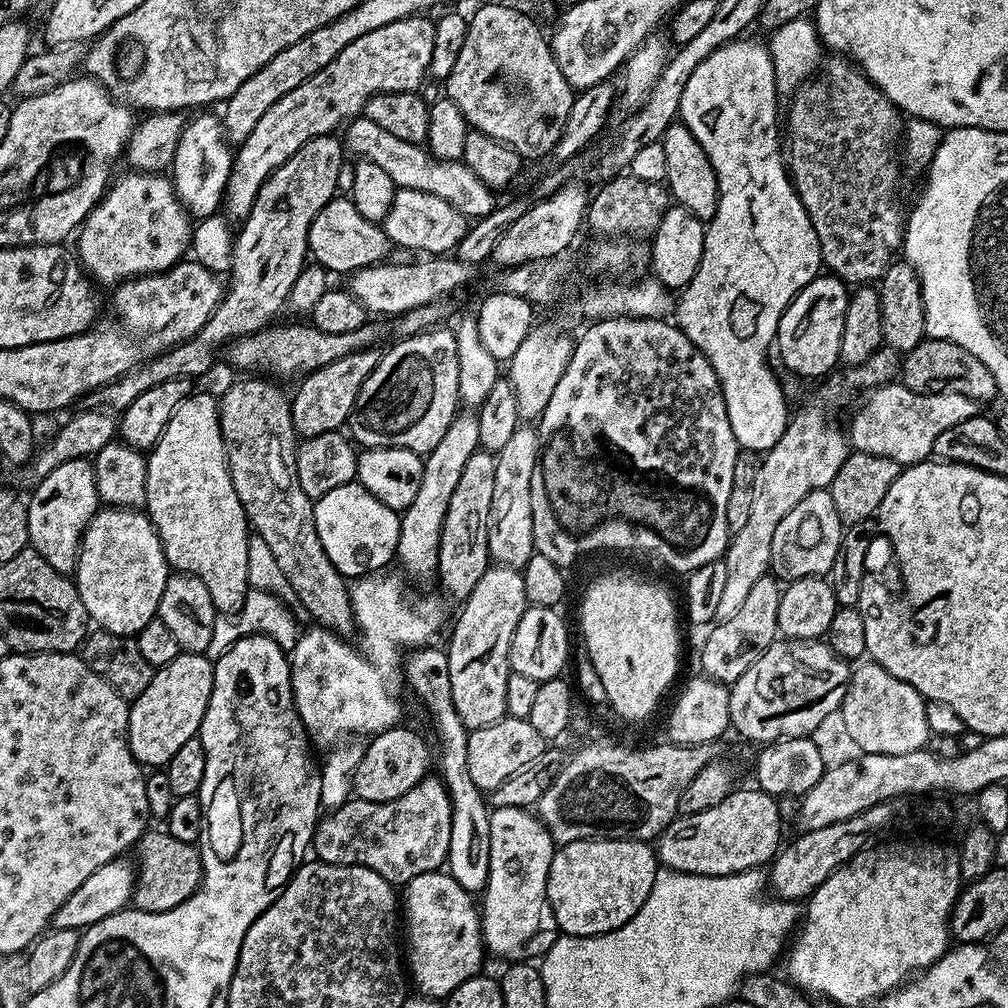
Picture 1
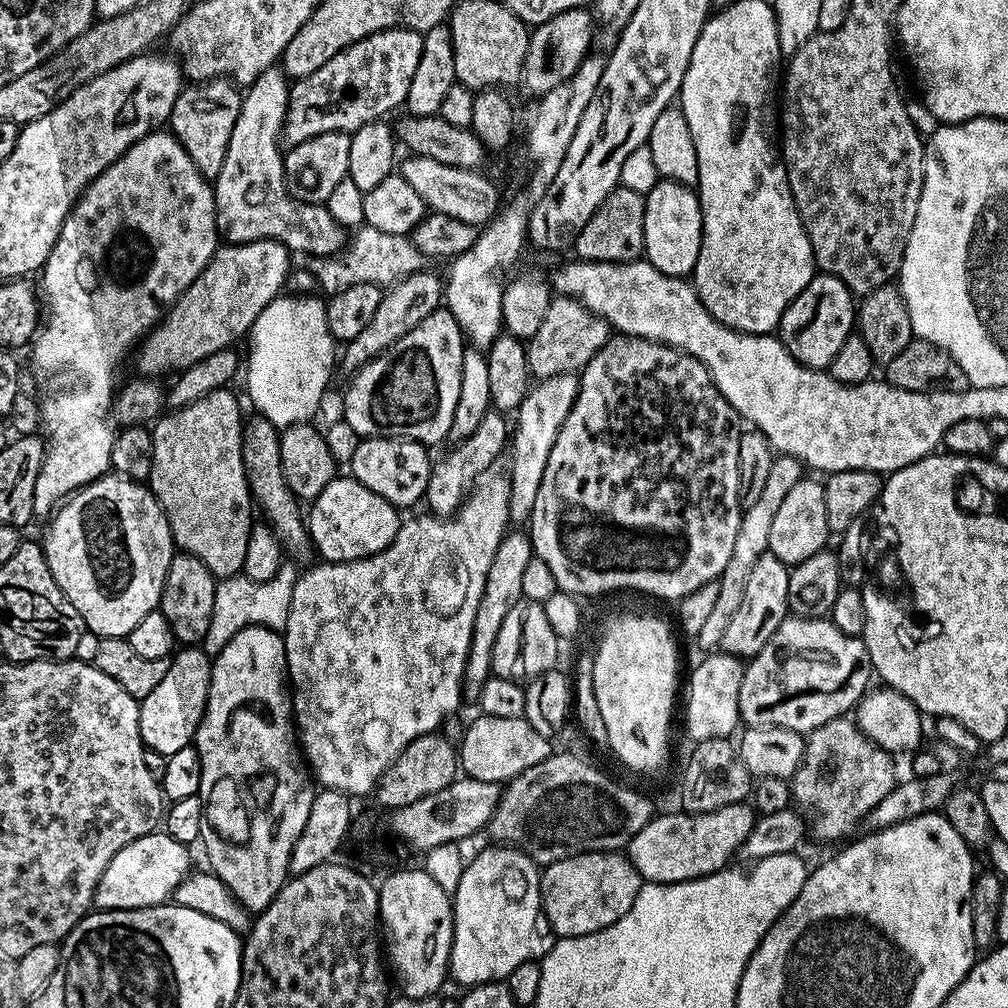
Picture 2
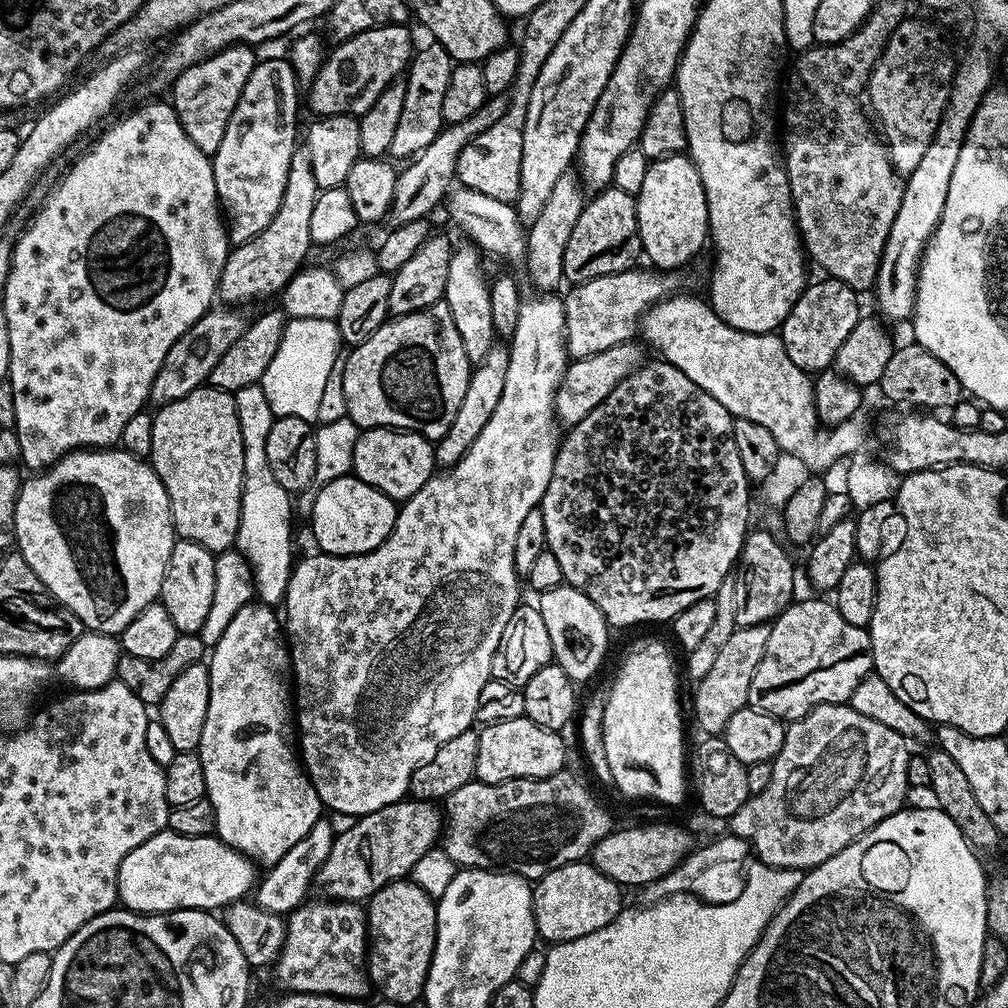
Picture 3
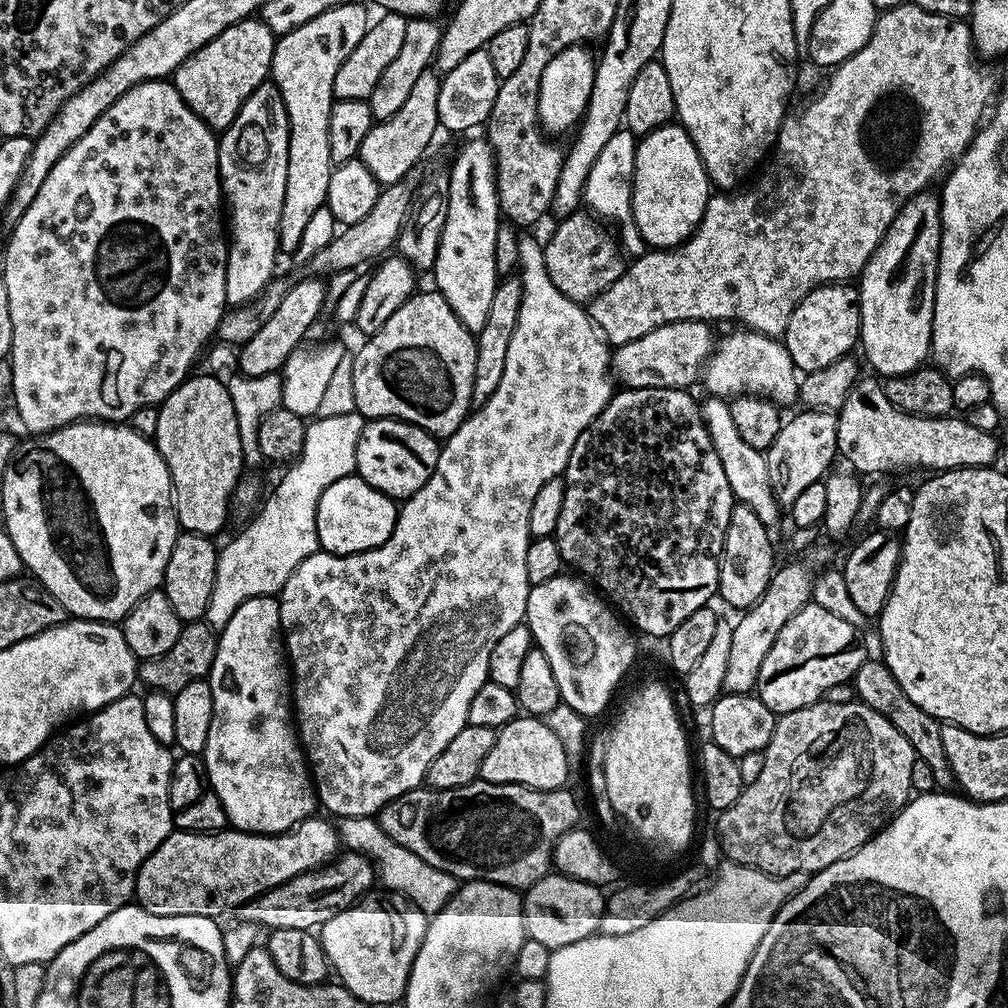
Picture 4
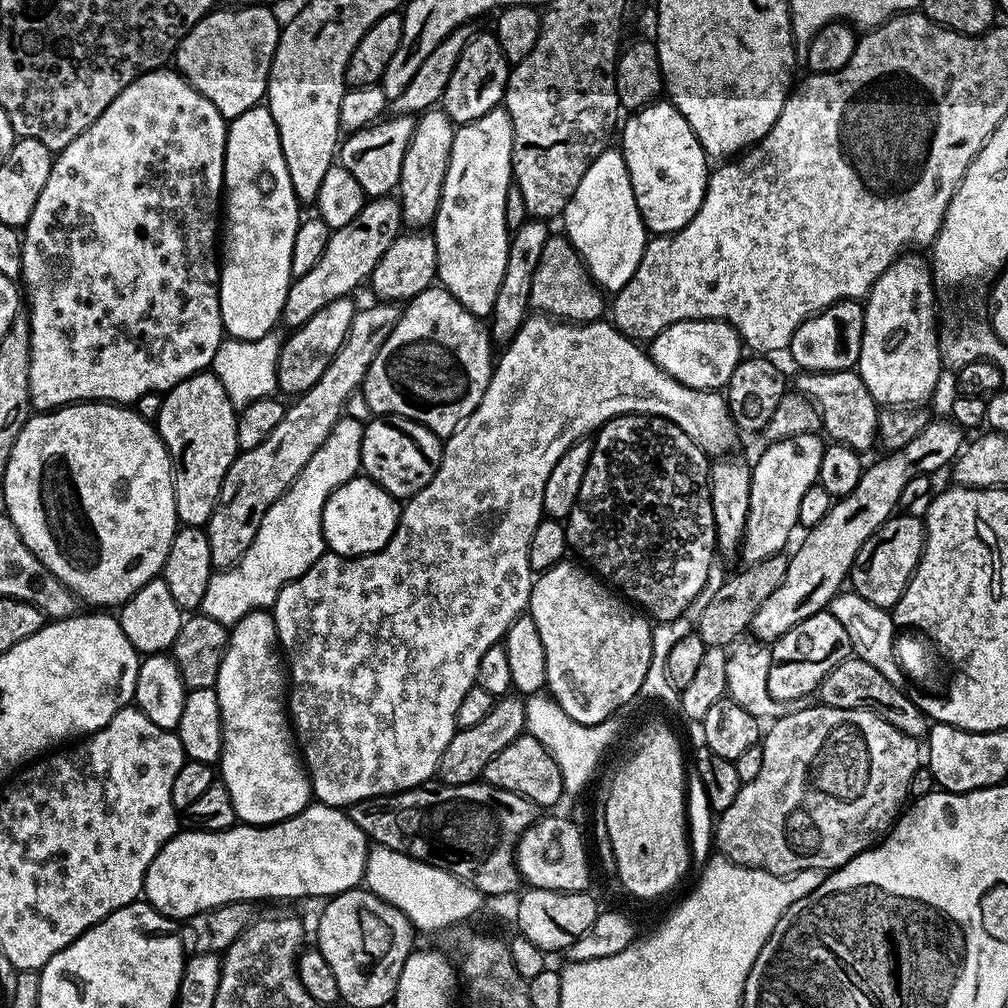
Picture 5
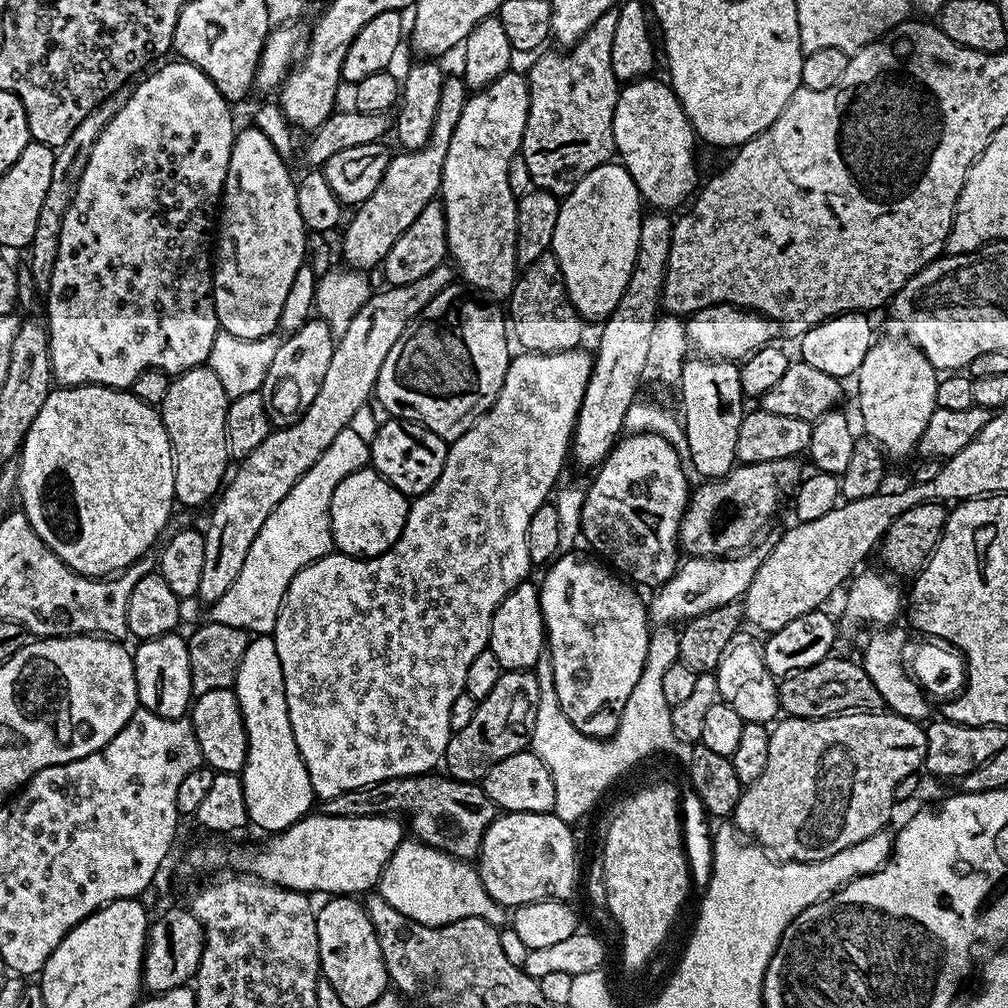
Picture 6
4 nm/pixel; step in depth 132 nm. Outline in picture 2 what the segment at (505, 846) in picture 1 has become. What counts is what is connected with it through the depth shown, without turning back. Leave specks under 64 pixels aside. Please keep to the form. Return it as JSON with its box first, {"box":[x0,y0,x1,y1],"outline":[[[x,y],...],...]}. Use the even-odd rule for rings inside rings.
{"box":[448,846,554,989],"outline":[[[491,846],[492,848],[484,848],[476,857],[469,859],[462,870],[462,882],[458,882],[458,890],[451,893],[452,913],[454,914],[454,942],[450,952],[450,962],[448,963],[448,971],[451,979],[457,980],[458,983],[464,984],[465,989],[470,989],[476,984],[485,984],[491,980],[503,981],[510,974],[510,970],[514,970],[514,966],[522,966],[522,962],[527,960],[539,961],[549,950],[552,949],[554,943],[551,935],[543,936],[540,933],[540,924],[542,928],[542,909],[540,907],[540,873],[541,869],[537,864],[528,857],[520,848],[511,846]]]}

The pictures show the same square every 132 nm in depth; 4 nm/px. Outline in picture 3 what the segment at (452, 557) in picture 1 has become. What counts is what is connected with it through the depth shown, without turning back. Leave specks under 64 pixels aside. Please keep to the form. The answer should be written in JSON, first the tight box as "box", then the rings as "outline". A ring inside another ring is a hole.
{"box":[434,344,510,469],"outline":[[[493,344],[486,358],[482,358],[482,362],[471,369],[466,394],[462,394],[462,403],[458,406],[458,414],[454,414],[450,430],[446,430],[441,440],[435,441],[434,460],[441,469],[451,469],[462,458],[462,454],[466,454],[466,450],[474,446],[474,438],[482,434],[482,426],[490,422],[490,414],[494,414],[498,402],[502,402],[502,386],[506,386],[506,370],[510,370],[510,354],[502,344]]]}

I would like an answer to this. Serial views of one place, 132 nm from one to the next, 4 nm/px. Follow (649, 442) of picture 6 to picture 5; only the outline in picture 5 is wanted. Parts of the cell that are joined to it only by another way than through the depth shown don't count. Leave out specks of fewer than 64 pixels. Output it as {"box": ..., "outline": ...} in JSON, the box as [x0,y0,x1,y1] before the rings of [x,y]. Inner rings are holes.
{"box":[566,416,717,622],"outline":[[[616,416],[601,424],[592,440],[592,453],[586,474],[582,478],[582,490],[576,499],[574,510],[568,516],[566,527],[568,529],[568,547],[573,553],[581,556],[579,559],[595,575],[609,585],[618,589],[621,597],[627,598],[637,609],[643,610],[653,621],[659,622],[683,617],[687,608],[701,599],[700,591],[707,589],[708,575],[712,572],[712,555],[717,555],[716,523],[712,509],[712,489],[708,487],[710,475],[709,457],[699,448],[689,436],[682,434],[674,422],[664,420],[660,416]]]}

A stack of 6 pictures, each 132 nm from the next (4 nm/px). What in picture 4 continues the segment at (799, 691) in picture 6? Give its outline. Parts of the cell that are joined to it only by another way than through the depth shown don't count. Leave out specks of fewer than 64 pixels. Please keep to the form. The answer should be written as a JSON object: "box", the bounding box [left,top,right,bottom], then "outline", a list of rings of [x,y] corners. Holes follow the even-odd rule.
{"box":[850,658,954,789],"outline":[[[869,658],[858,669],[850,683],[856,690],[856,700],[870,706],[870,710],[885,716],[902,733],[906,742],[910,742],[910,746],[916,752],[916,759],[930,765],[930,771],[936,779],[937,789],[951,789],[954,781],[950,762],[946,758],[946,749],[942,747],[941,721],[934,719],[930,714],[926,714],[926,710],[922,710],[922,706],[914,706],[914,702],[910,702],[910,698],[906,698],[902,686],[898,686],[898,678],[894,678],[894,674],[890,674],[890,670],[884,664],[883,659]]]}

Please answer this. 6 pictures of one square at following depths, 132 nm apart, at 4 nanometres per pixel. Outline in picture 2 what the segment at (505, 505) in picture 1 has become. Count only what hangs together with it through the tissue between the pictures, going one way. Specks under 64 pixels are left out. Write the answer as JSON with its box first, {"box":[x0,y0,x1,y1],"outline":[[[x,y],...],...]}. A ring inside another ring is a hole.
{"box":[507,372,580,525],"outline":[[[563,372],[557,376],[543,377],[529,387],[523,402],[514,413],[517,428],[515,424],[514,439],[510,444],[512,472],[507,473],[510,486],[508,518],[513,525],[523,525],[520,523],[523,520],[525,523],[531,517],[534,498],[538,498],[538,486],[542,486],[542,473],[546,471],[546,458],[550,458],[550,450],[554,450],[560,427],[566,422],[579,389],[580,381],[573,373]]]}

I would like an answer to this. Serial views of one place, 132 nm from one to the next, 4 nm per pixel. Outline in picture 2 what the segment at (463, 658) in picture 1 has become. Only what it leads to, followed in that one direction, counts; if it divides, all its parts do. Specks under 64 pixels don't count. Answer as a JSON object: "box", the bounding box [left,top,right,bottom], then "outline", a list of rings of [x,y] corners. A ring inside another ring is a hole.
{"box":[464,531,533,697],"outline":[[[509,531],[498,546],[498,554],[494,554],[494,562],[490,562],[490,574],[486,574],[486,590],[482,594],[482,602],[478,606],[478,618],[474,618],[474,634],[468,655],[468,665],[464,671],[467,681],[467,695],[479,697],[481,685],[492,672],[492,651],[498,638],[498,630],[502,630],[502,622],[506,622],[506,614],[510,614],[513,606],[522,598],[522,572],[533,558],[532,537],[527,531]]]}

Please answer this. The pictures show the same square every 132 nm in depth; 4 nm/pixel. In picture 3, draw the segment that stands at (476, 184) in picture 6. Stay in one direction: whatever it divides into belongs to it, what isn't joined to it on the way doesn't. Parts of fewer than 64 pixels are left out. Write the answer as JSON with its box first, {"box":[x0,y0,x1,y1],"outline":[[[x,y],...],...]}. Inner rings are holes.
{"box":[443,242,498,366],"outline":[[[464,242],[457,247],[450,258],[450,274],[446,277],[446,290],[443,303],[450,306],[450,314],[454,314],[454,326],[458,326],[458,334],[462,338],[462,346],[468,355],[469,365],[475,366],[486,358],[486,354],[497,343],[498,333],[494,326],[494,318],[490,310],[490,284],[480,273],[480,256],[475,244]]]}

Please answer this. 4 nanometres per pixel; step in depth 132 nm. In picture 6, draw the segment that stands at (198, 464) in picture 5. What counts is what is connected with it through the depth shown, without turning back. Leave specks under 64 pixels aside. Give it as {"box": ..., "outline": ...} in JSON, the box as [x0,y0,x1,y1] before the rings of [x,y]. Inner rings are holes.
{"box":[158,366,230,508],"outline":[[[207,366],[179,373],[172,380],[170,390],[166,390],[166,398],[158,411],[172,443],[177,505],[185,504],[188,508],[196,508],[204,503],[207,505],[225,483],[230,468],[230,457],[226,450],[226,410],[229,399],[226,390],[222,390],[222,382],[218,382],[218,374],[214,374],[214,370]]]}

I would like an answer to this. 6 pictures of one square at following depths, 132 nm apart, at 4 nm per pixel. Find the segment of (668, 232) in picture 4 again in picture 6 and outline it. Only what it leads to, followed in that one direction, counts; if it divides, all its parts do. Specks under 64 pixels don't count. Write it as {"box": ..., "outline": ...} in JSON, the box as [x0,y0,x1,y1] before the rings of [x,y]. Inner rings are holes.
{"box":[614,79,698,210],"outline":[[[652,79],[633,80],[620,88],[614,106],[615,155],[630,178],[634,178],[641,201],[652,210],[669,210],[678,207],[684,199],[687,201],[697,191],[698,137],[675,92],[663,79]]]}

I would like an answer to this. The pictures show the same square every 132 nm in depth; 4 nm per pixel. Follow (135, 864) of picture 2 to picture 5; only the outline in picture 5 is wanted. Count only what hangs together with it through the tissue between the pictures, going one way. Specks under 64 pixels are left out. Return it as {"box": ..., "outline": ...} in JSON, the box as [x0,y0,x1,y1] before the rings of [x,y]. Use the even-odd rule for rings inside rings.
{"box":[143,802,370,922],"outline":[[[319,802],[309,803],[308,807],[296,816],[286,818],[277,824],[266,824],[257,826],[255,824],[241,823],[234,828],[227,828],[221,832],[201,832],[199,830],[191,830],[192,832],[177,831],[175,836],[171,836],[166,842],[166,846],[162,846],[162,850],[158,850],[158,854],[154,858],[154,862],[150,862],[150,870],[146,870],[146,878],[144,879],[143,899],[151,904],[157,912],[168,917],[173,922],[191,921],[193,916],[197,916],[200,912],[209,912],[212,908],[217,908],[223,904],[235,904],[237,902],[257,902],[256,900],[300,900],[303,896],[324,896],[323,898],[331,898],[342,894],[346,890],[357,887],[364,879],[364,867],[368,861],[368,850],[370,847],[370,838],[362,830],[358,830],[358,826],[354,826],[354,822],[348,816],[347,811],[343,808],[332,808],[328,804]]]}

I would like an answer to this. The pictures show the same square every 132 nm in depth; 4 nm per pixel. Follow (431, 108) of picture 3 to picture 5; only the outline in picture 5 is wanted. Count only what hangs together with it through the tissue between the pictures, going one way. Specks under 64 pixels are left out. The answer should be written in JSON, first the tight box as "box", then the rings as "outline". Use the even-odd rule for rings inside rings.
{"box":[338,114,415,198],"outline":[[[392,114],[343,137],[338,148],[338,163],[350,170],[358,186],[362,186],[365,197],[379,198],[397,191],[402,174],[402,158],[406,158],[406,146],[410,146],[415,125],[415,115]]]}

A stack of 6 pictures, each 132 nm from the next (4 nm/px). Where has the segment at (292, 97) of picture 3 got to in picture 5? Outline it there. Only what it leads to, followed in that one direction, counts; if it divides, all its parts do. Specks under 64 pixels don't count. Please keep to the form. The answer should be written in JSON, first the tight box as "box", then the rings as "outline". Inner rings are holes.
{"box":[220,106,302,340],"outline":[[[257,106],[246,110],[246,114],[238,114],[228,124],[228,137],[224,147],[224,190],[222,193],[222,259],[220,266],[220,313],[225,333],[233,340],[257,340],[269,335],[277,323],[281,323],[284,315],[284,303],[288,288],[294,279],[292,275],[292,255],[294,254],[294,234],[298,234],[298,226],[302,219],[302,205],[296,199],[294,186],[290,186],[290,170],[286,170],[286,158],[282,154],[282,142],[278,138],[278,126],[266,106]]]}

